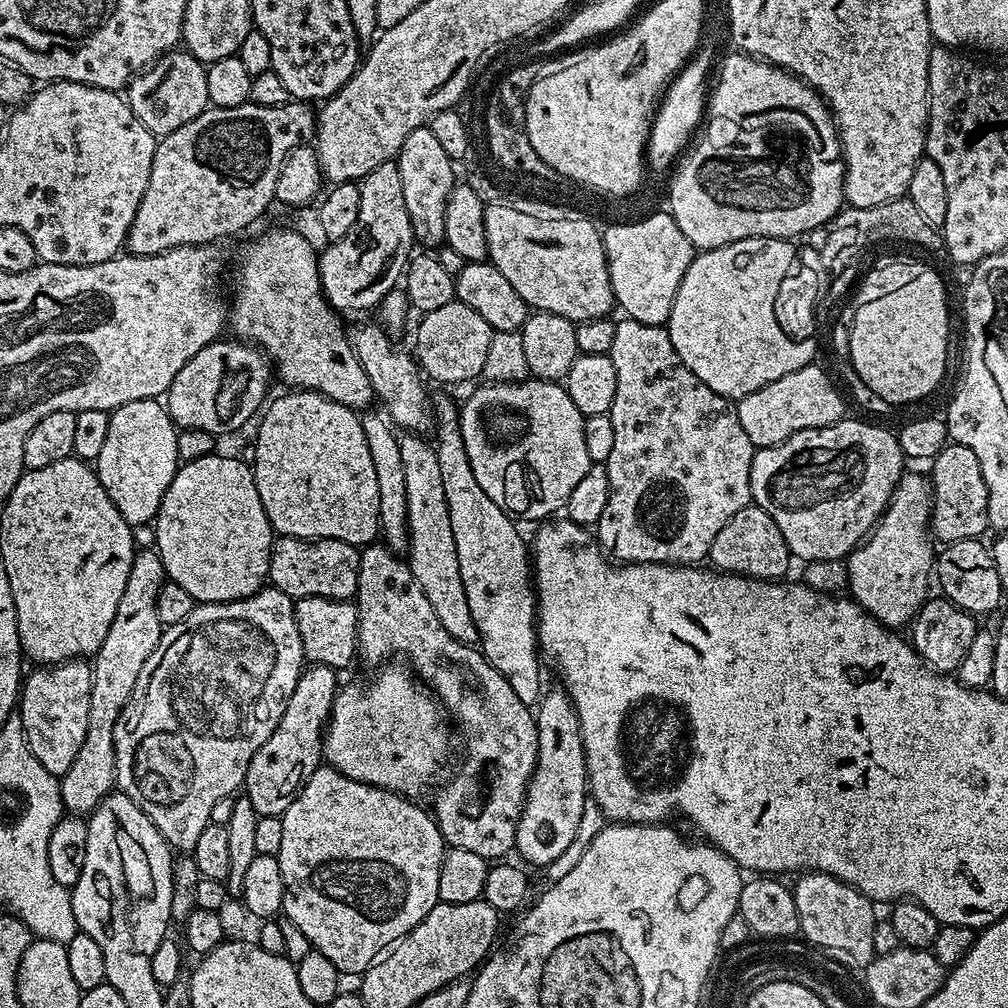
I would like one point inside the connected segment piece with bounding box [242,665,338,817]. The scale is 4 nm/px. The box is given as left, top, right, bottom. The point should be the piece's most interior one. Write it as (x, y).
(279, 769)

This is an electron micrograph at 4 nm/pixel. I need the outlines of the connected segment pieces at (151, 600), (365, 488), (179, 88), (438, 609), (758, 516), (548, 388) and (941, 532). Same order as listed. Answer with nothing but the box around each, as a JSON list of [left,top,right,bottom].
[[60,546,166,814],[251,390,380,546],[126,50,209,138],[399,434,479,645],[710,506,790,581],[458,378,594,522],[930,443,989,542]]

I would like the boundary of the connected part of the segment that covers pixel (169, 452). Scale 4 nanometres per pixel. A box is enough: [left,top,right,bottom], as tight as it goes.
[94,398,180,528]

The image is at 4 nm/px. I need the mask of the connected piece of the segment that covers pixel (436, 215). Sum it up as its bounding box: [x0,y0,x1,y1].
[396,125,458,250]

